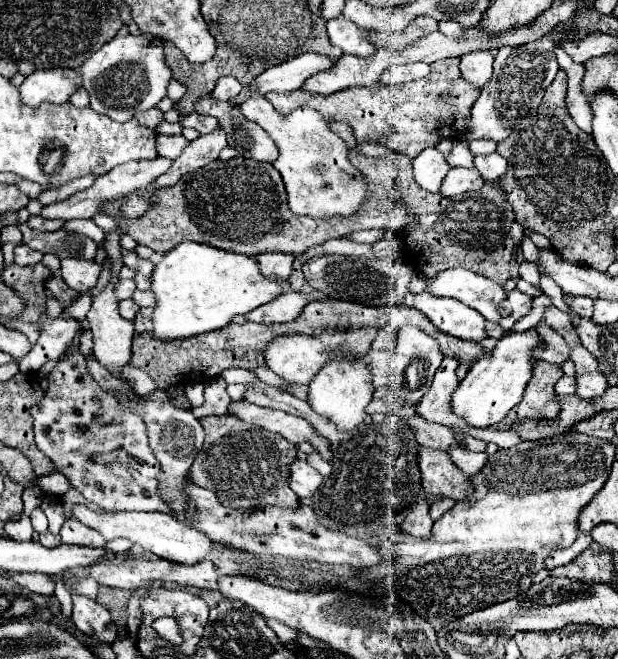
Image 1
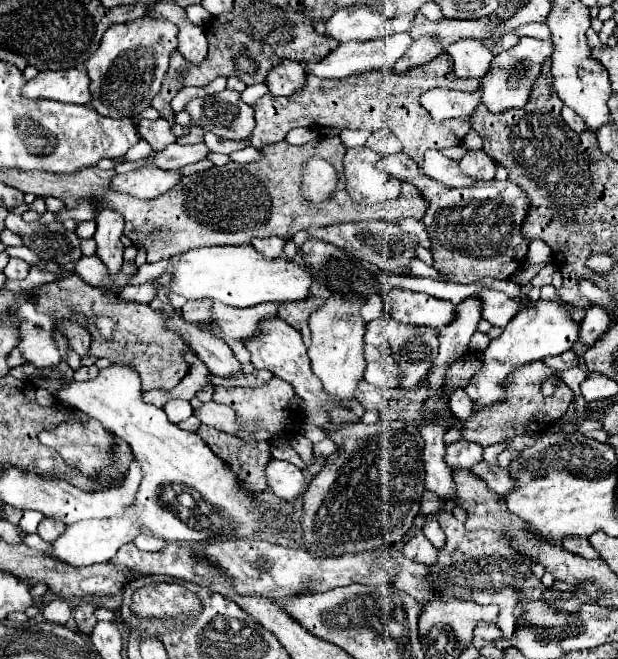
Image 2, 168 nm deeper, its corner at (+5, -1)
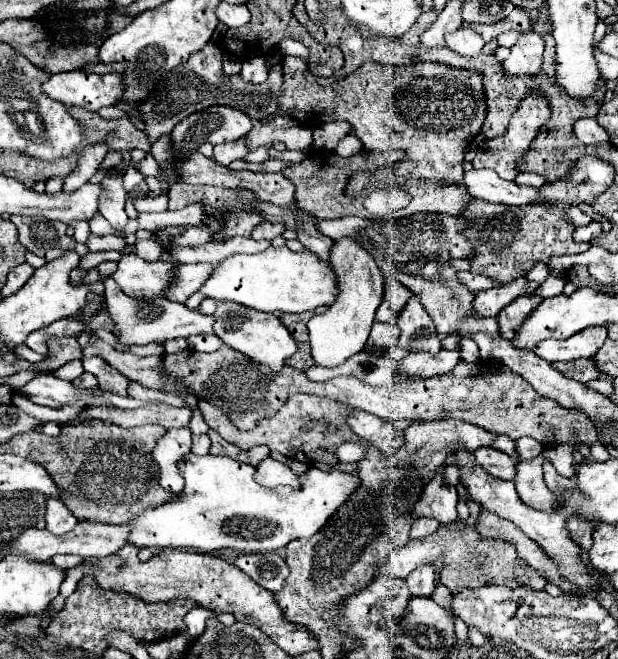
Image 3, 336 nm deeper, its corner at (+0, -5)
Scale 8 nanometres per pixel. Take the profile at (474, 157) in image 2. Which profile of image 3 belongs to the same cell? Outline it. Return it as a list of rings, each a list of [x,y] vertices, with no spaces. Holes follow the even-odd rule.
[[[534,90],[532,94],[528,94],[528,96],[522,100],[520,108],[512,114],[508,132],[506,132],[504,136],[500,136],[500,138],[486,140],[486,142],[476,150],[476,158],[472,160],[472,166],[474,166],[474,168],[492,168],[492,170],[498,172],[500,178],[504,178],[504,180],[514,180],[514,176],[518,174],[516,162],[520,160],[520,156],[524,154],[524,150],[528,150],[528,146],[530,146],[532,138],[538,134],[540,126],[546,124],[548,114],[550,114],[550,112],[548,112],[548,106],[546,106],[546,100],[544,100],[542,92]]]

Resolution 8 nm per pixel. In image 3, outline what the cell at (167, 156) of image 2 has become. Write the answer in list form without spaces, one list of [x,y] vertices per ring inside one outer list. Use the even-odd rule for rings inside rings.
[[[236,140],[236,142],[232,142],[232,144],[216,144],[216,146],[214,146],[214,156],[212,156],[212,160],[214,160],[216,164],[228,166],[230,162],[244,158],[246,154],[248,154],[248,150],[246,150],[246,146],[244,146],[244,140]]]

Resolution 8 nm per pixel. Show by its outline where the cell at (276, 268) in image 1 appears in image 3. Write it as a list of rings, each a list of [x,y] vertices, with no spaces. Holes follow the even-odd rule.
[[[262,222],[262,224],[258,226],[258,230],[252,232],[252,238],[254,238],[254,240],[274,240],[276,236],[282,236],[284,230],[286,230],[286,228],[280,226],[280,222],[278,222],[278,224]]]

